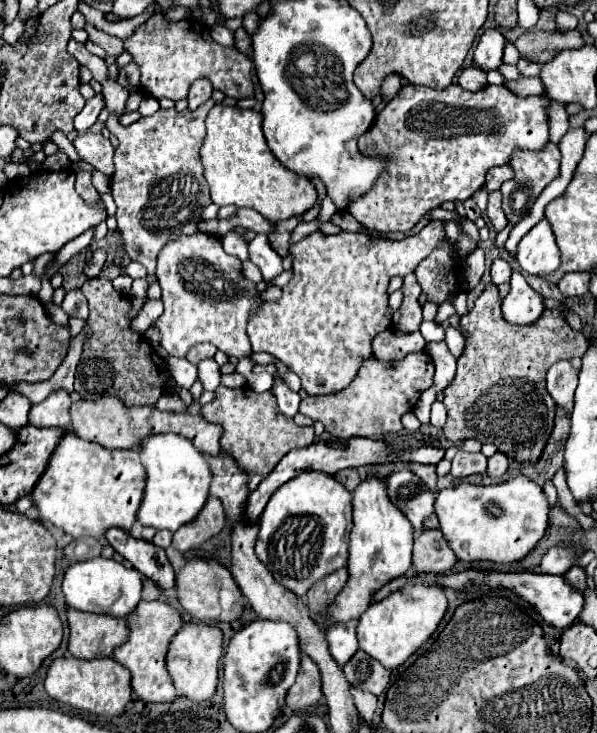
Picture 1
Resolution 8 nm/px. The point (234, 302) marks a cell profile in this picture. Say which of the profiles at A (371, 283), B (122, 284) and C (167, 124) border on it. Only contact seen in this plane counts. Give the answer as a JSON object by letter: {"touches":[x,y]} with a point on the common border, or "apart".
{"A":{"touches":[246,327]},"B":"apart","C":{"touches":[165,245]}}

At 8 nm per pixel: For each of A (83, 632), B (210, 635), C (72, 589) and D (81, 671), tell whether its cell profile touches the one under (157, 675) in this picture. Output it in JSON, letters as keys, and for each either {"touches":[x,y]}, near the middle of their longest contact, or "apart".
{"A":{"touches":[127,637]},"B":{"touches":[165,662]},"C":{"touches":[134,608]},"D":{"touches":[130,674]}}

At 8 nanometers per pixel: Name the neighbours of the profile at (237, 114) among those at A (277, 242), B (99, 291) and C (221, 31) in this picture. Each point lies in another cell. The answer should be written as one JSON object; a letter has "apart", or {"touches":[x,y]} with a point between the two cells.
{"A":{"touches":[286,218]},"B":"apart","C":"apart"}

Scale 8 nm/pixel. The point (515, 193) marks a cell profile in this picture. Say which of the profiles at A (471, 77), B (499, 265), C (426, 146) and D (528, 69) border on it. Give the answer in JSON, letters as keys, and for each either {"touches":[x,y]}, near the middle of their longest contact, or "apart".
{"A":"apart","B":"apart","C":{"touches":[527,151]},"D":"apart"}

